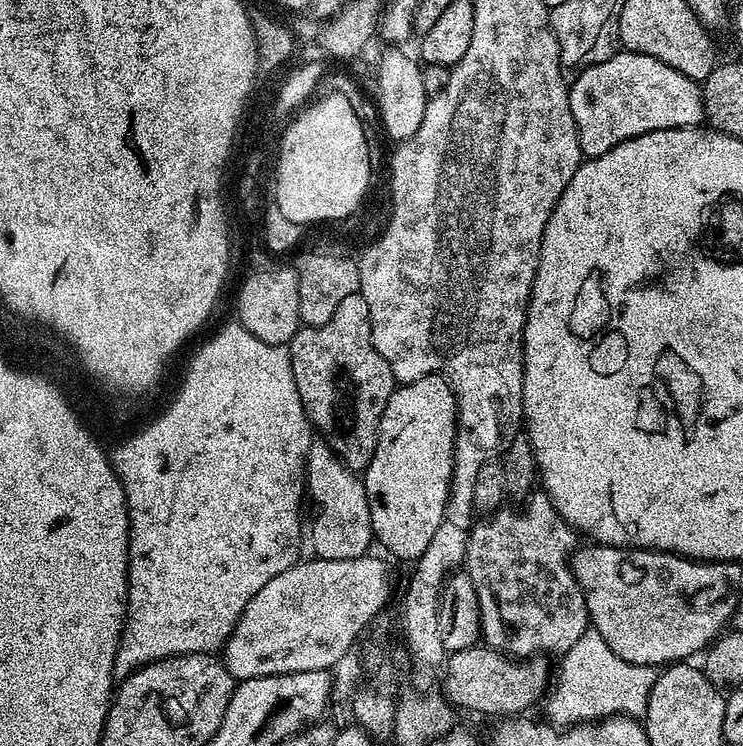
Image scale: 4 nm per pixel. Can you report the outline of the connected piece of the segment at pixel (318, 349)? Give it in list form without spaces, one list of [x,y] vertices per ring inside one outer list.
[[[360,291],[350,294],[350,298],[344,299],[338,310],[334,310],[330,322],[317,328],[301,327],[290,341],[290,351],[294,380],[302,398],[302,406],[308,415],[308,423],[317,433],[323,434],[322,439],[331,446],[346,468],[357,474],[363,473],[370,458],[374,458],[382,410],[386,410],[386,402],[390,402],[398,387],[386,358],[382,358],[382,354],[374,350],[370,306],[366,306],[364,295]]]

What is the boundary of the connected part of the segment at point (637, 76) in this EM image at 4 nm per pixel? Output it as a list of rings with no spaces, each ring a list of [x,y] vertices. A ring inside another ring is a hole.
[[[620,50],[606,62],[598,62],[583,69],[577,76],[580,77],[576,81],[571,81],[568,97],[578,130],[580,151],[585,157],[601,156],[606,154],[606,150],[618,146],[624,140],[654,130],[695,128],[705,123],[704,93],[701,85],[695,80],[686,78],[686,74],[678,74],[678,70],[666,66],[666,62],[658,62],[658,58]]]

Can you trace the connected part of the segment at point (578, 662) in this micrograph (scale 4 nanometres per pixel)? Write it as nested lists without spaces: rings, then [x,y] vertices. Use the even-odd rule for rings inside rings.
[[[591,626],[559,660],[560,673],[557,676],[555,673],[554,687],[542,704],[549,716],[545,717],[556,726],[581,726],[621,714],[635,717],[643,713],[648,704],[650,690],[658,675],[651,664],[635,664],[618,658],[618,654],[606,646],[606,638]]]

